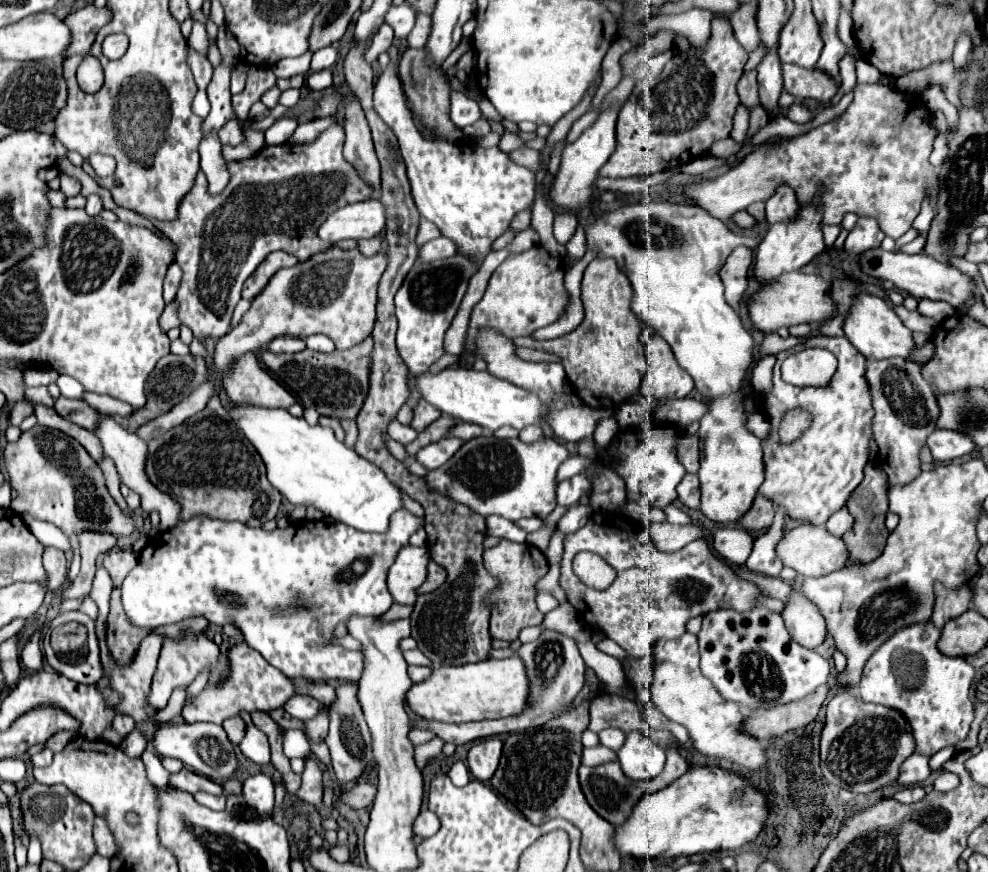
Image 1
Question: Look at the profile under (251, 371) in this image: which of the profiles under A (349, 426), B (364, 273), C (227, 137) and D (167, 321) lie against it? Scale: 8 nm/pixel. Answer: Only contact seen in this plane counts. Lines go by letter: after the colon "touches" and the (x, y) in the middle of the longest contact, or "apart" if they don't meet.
A: apart
B: touches (235, 360)
C: apart
D: apart

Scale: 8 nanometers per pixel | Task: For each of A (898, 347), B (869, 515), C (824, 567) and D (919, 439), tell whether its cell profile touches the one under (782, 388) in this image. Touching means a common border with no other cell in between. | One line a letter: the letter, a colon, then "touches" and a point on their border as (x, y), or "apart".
A: touches (856, 348)
B: touches (859, 484)
C: touches (809, 523)
D: touches (871, 399)

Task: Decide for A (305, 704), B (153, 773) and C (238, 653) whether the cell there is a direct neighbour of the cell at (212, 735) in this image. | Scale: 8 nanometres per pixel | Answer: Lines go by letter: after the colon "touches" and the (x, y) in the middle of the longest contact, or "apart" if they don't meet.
A: apart
B: touches (155, 751)
C: touches (202, 721)

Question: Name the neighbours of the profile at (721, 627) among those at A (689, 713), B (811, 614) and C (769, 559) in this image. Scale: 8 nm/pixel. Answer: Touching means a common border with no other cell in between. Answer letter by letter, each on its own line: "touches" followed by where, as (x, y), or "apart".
A: touches (711, 680)
B: touches (791, 635)
C: apart

